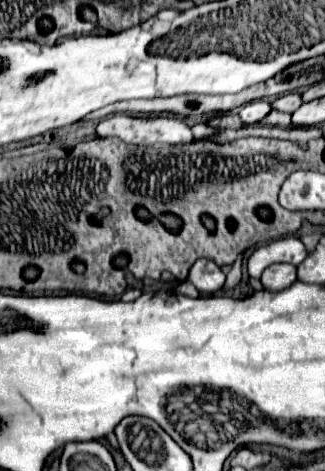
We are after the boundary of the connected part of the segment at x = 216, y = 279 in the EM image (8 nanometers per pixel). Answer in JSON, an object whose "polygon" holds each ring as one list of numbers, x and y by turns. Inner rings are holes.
{"polygon":[[198,258,188,274,188,280,202,292,202,294,214,294,224,286,226,274,220,270,218,264,214,264,210,258]]}

